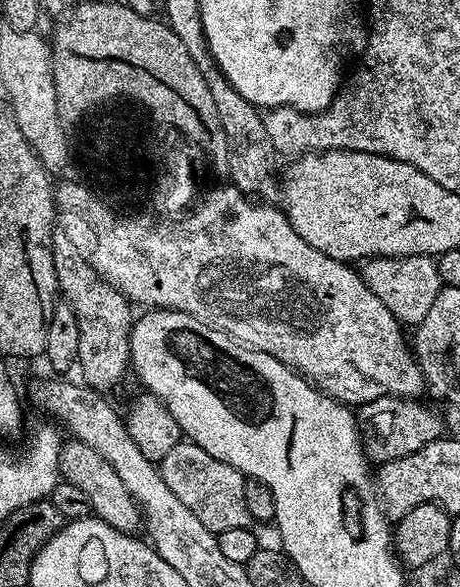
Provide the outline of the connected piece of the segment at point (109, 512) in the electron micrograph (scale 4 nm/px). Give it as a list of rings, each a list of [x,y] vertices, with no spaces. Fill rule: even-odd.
[[[66,439],[61,445],[59,454],[59,470],[64,483],[69,483],[79,495],[85,496],[89,503],[88,511],[97,519],[115,526],[115,530],[137,534],[142,531],[143,517],[141,508],[133,499],[131,494],[127,494],[127,486],[123,486],[119,474],[115,474],[111,462],[99,454],[99,450],[91,450],[82,440]]]

